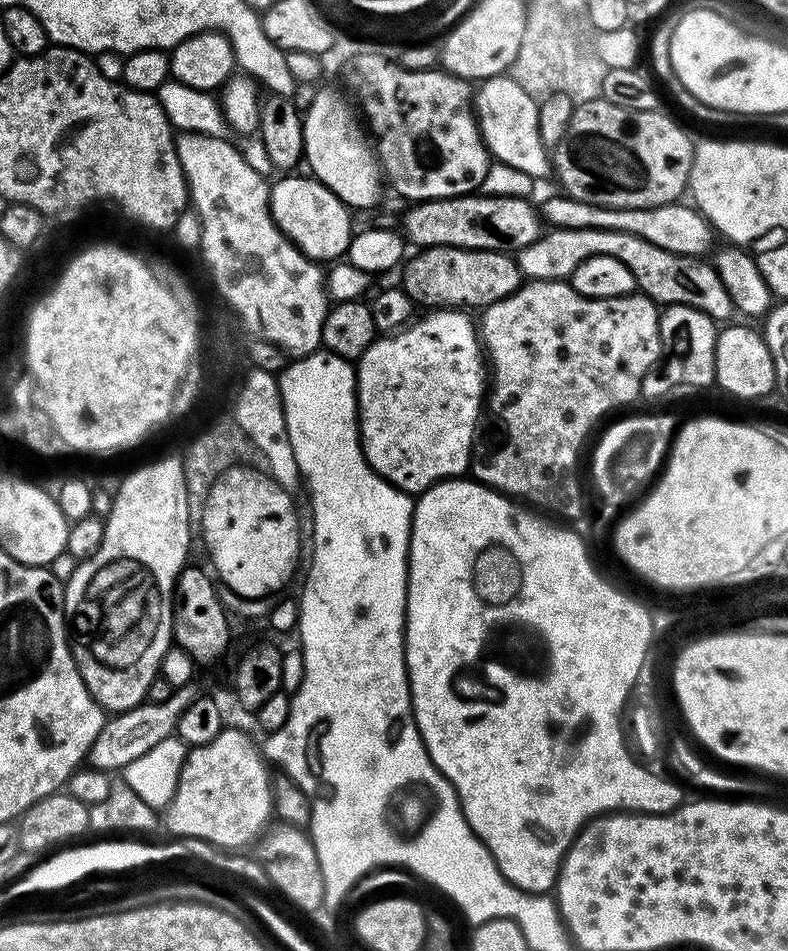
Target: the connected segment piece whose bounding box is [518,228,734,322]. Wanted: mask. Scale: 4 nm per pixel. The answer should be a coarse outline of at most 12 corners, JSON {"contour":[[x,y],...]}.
{"contour":[[605,228],[548,230],[519,249],[521,273],[564,280],[618,258],[657,305],[728,322],[722,278],[696,254]]}

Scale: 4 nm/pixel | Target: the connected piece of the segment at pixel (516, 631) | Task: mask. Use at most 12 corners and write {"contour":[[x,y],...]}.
{"contour":[[419,493],[412,715],[510,883],[673,812],[617,711],[648,618],[576,532]]}

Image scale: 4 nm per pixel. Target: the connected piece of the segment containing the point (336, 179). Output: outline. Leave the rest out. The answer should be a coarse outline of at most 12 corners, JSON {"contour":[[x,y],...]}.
{"contour":[[328,88],[303,113],[311,175],[349,209],[382,169],[353,105]]}

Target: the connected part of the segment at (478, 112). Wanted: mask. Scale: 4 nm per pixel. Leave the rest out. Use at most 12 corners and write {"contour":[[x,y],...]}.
{"contour":[[509,74],[474,92],[484,147],[528,176],[550,172],[539,103]]}

